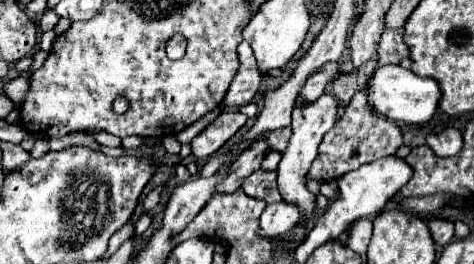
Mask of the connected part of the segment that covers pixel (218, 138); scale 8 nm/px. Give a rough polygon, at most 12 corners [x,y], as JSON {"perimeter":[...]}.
{"perimeter":[[223,110],[193,138],[193,156],[215,154],[247,122],[243,112]]}

